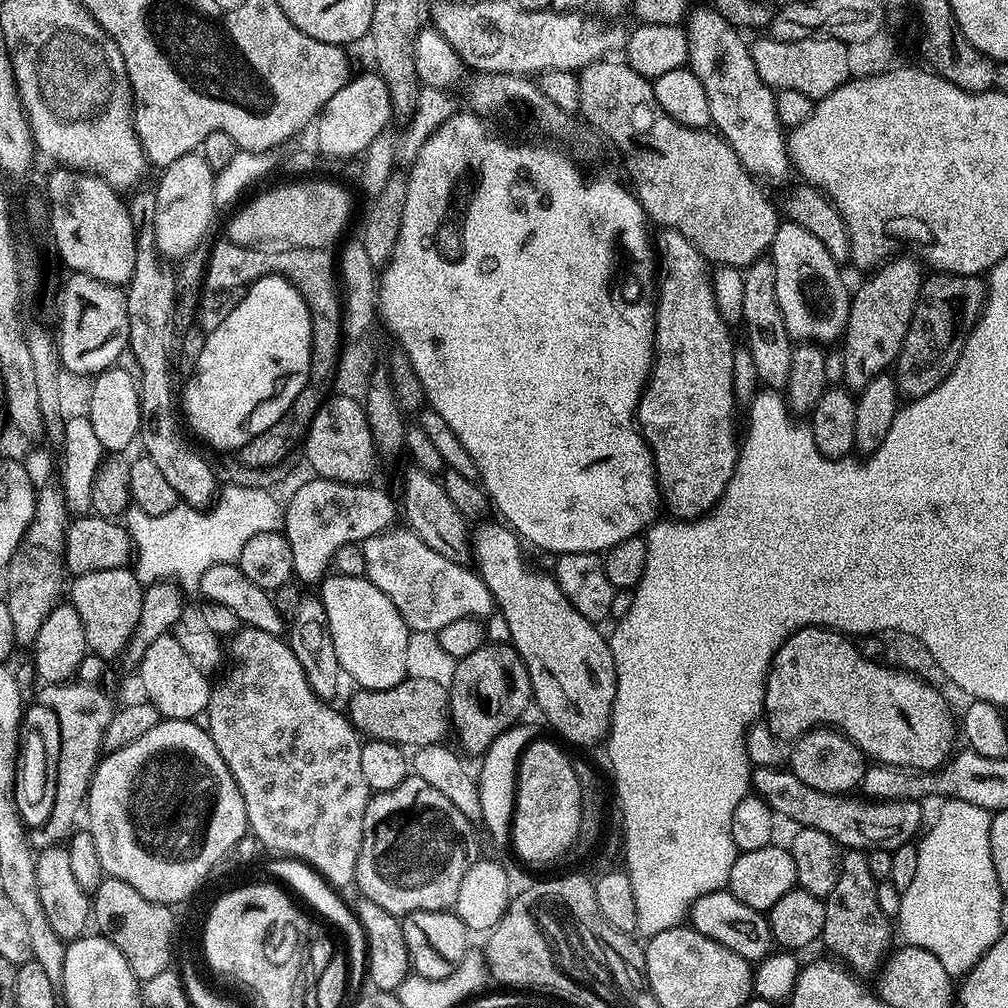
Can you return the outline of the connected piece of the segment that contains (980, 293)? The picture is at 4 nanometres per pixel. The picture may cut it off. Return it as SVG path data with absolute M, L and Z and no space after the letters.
M932 274L921 283L920 297L894 365L896 390L905 401L930 394L952 373L972 327L980 319L985 299L986 284L980 276Z

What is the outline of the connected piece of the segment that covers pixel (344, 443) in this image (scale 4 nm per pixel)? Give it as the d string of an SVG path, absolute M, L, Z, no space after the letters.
M336 394L321 403L314 422L302 446L308 453L306 459L317 477L337 480L343 484L362 484L371 481L372 463L377 463L376 447L372 442L363 403L352 394Z

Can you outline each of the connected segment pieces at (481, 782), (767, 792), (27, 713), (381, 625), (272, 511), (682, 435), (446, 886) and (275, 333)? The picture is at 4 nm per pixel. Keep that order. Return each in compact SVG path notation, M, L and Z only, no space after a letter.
M524 723L512 725L498 738L492 740L490 747L481 757L482 766L476 776L480 796L481 823L486 826L493 842L498 846L507 847L511 841L520 755L538 734L532 725Z
M753 767L751 787L754 789L755 795L761 796L769 804L773 813L779 819L781 816L782 819L789 820L792 826L822 830L822 834L826 834L839 847L846 850L871 850L875 847L882 847L889 850L897 848L900 843L907 843L912 838L911 834L917 832L922 820L921 807L923 805L919 801L874 800L859 795L856 797L856 794L814 790L814 786L806 786L806 782L802 782L802 778L798 778L793 772L785 770L783 767Z
M39 702L32 704L21 715L20 769L16 777L15 804L18 806L19 814L25 825L30 828L37 828L50 818L51 807L54 806L61 734L54 710L42 706Z
M327 575L318 595L326 608L329 632L339 669L366 689L392 689L407 679L406 649L410 629L390 598L366 576Z
M230 484L226 487L223 485L219 489L209 510L199 511L180 502L167 514L149 516L142 509L132 506L124 514L124 525L135 550L134 571L142 584L147 586L158 580L174 579L184 591L194 592L199 589L202 574L211 566L237 563L242 546L250 538L260 533L283 531L284 506L264 488Z
M671 230L659 233L661 236L654 240L654 248L660 251L660 268L664 277L660 280L660 300L655 301L656 306L656 351L652 357L652 371L648 383L644 385L644 392L640 396L640 405L636 407L636 419L639 431L642 433L651 453L652 462L656 466L656 482L660 486L663 507L668 508L669 517L676 520L697 520L705 512L712 510L712 505L720 501L722 494L732 475L738 455L738 438L732 434L732 402L734 403L732 375L734 374L734 343L730 333L730 325L719 316L716 309L715 294L712 291L710 268L700 251L689 240L682 238L682 234Z
M409 774L394 790L375 793L362 818L362 846L358 850L354 881L355 887L360 887L359 895L399 917L409 912L451 909L458 898L462 874L466 874L473 855L472 830L474 824L446 795L415 774Z
M279 274L255 277L226 322L207 333L205 346L191 369L192 377L184 384L184 416L193 434L210 447L228 452L242 449L256 435L270 430L290 410L298 394L309 387L311 342L308 304L296 287Z

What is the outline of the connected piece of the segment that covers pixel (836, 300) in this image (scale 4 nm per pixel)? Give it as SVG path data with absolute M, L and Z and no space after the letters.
M784 222L774 234L770 259L776 271L776 297L782 322L793 341L819 346L828 346L831 340L839 341L844 335L844 327L848 324L850 288L844 285L844 280L840 277L841 265L832 257L830 250L826 250L826 246L822 246L822 242L814 238L810 230L791 222Z

